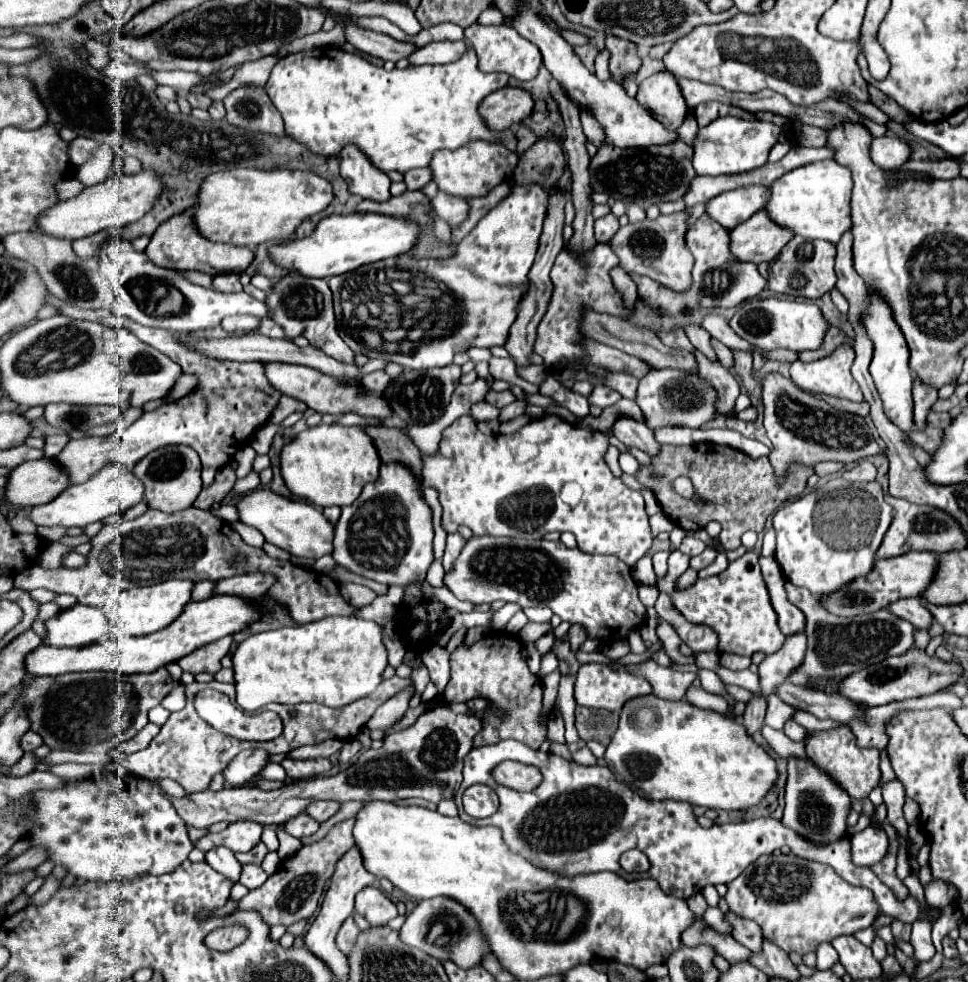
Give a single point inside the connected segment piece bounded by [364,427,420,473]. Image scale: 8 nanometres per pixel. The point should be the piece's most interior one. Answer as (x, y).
(392, 445)

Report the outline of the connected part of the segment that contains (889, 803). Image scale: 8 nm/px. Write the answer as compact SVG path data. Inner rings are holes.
M894 779L894 781L888 781L882 785L882 797L884 797L884 803L886 803L886 809L888 809L888 821L892 827L896 827L906 839L908 839L908 823L902 815L902 805L904 805L904 785Z

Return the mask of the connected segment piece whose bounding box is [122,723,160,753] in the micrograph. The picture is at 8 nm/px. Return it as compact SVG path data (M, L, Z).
M148 723L148 727L144 727L144 731L140 731L140 735L132 737L130 741L124 741L124 743L122 743L122 749L124 749L126 753L136 753L136 751L148 747L148 743L154 739L154 735L158 735L158 731L160 731L158 725Z

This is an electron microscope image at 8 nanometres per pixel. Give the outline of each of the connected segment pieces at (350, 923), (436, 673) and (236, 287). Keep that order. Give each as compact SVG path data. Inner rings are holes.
M348 917L348 919L344 921L344 925L340 927L340 931L338 931L338 937L336 937L338 949L348 955L348 953L352 951L354 943L356 943L356 939L358 939L358 933L360 933L360 929L356 927L354 917Z
M432 645L420 653L420 659L428 667L430 679L436 685L438 695L442 695L450 681L450 653L438 645Z
M218 273L212 281L212 287L216 291L222 291L222 293L238 293L242 291L242 285L240 285L240 279L236 273Z

